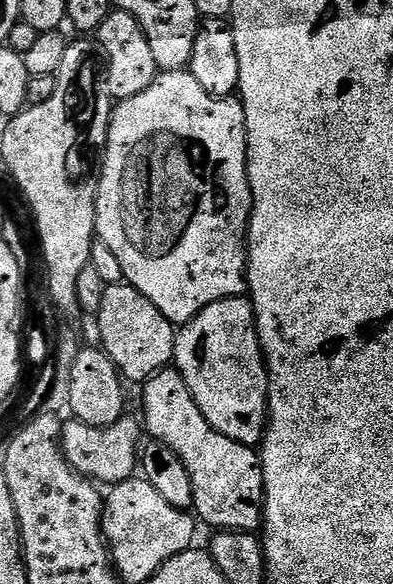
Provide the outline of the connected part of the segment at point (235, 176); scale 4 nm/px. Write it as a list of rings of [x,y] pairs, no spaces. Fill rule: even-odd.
[[[184,69],[181,71],[165,71],[156,74],[154,81],[149,85],[149,89],[137,93],[137,97],[120,99],[114,104],[111,113],[109,133],[107,134],[107,145],[101,156],[101,170],[97,175],[97,190],[95,193],[95,234],[97,239],[104,242],[105,245],[109,247],[110,252],[120,261],[124,280],[126,280],[130,286],[136,287],[136,289],[138,289],[149,301],[153,301],[153,305],[157,305],[157,309],[161,309],[161,313],[169,322],[176,325],[185,324],[193,317],[197,317],[197,313],[201,313],[201,309],[205,309],[209,305],[213,305],[222,299],[233,299],[242,296],[244,292],[247,291],[247,228],[250,222],[251,186],[249,185],[249,177],[247,176],[247,118],[243,112],[243,104],[238,98],[228,97],[226,99],[214,99],[212,95],[205,93],[205,89],[201,89],[201,81],[197,81],[197,77],[193,77],[190,70]]]

